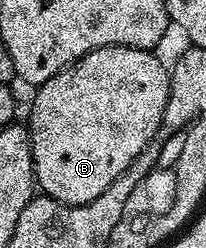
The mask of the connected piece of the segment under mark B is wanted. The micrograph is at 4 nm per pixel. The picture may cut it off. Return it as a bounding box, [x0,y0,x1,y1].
[27,46,171,206]

